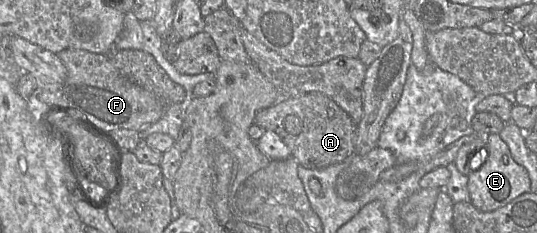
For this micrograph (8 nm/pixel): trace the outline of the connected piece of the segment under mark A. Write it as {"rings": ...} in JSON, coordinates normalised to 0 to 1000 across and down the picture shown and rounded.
{"rings":[[[596,395],[527,416],[484,472],[473,528],[512,567],[538,635],[542,674],[575,725],[637,700],[659,661],[663,528],[618,425]]]}

